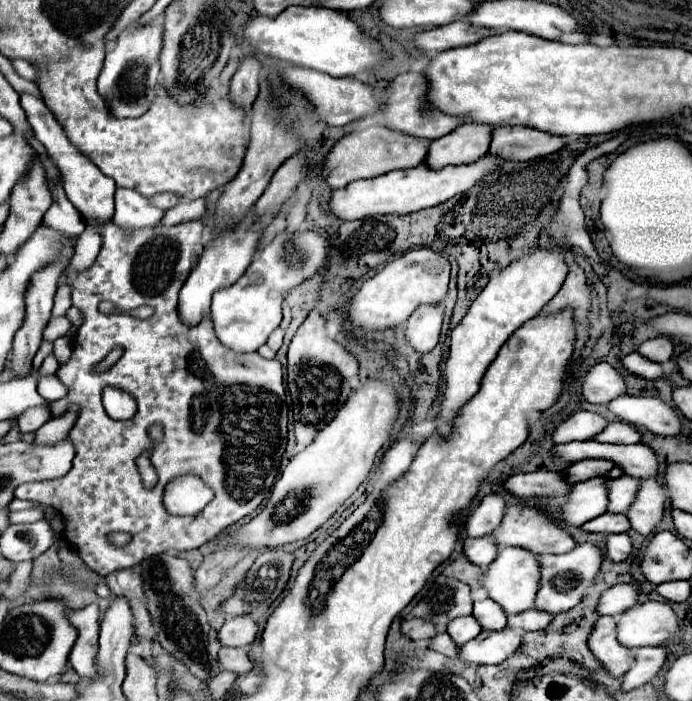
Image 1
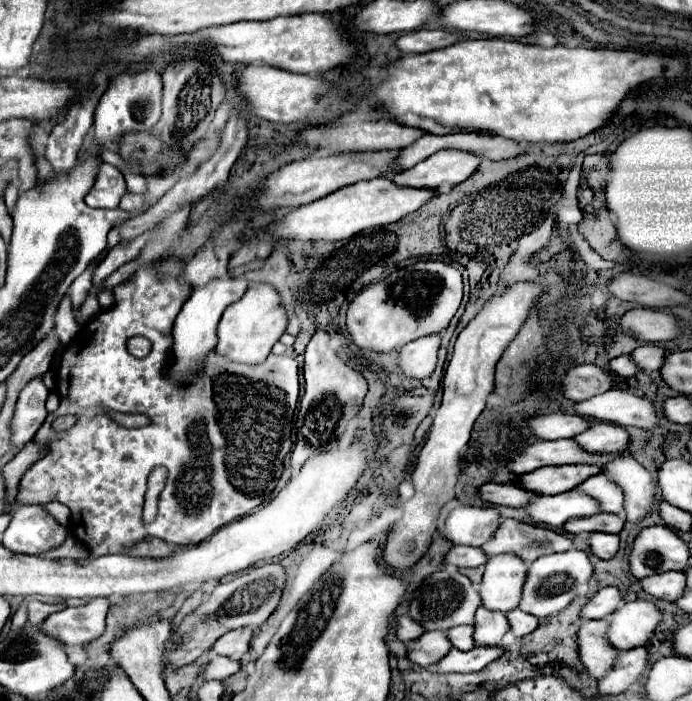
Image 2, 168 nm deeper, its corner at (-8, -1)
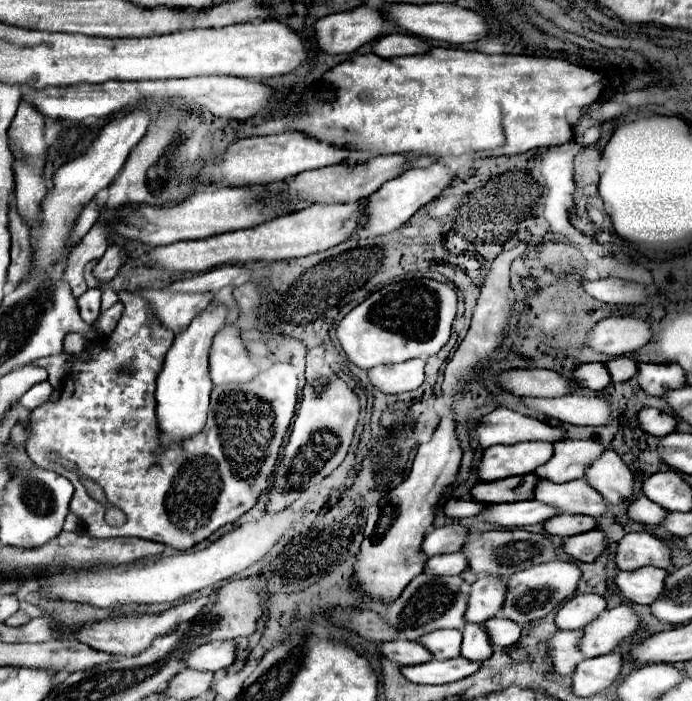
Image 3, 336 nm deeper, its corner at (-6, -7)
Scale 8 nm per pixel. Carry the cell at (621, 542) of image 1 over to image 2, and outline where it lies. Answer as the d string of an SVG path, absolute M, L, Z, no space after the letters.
M595 531L595 533L589 533L587 543L593 555L597 555L599 559L611 559L619 549L619 535Z

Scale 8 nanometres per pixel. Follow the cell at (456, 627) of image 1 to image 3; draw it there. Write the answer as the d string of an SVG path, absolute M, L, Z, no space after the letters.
M445 629L437 633L427 633L419 639L433 653L435 659L453 659L461 655L461 631Z

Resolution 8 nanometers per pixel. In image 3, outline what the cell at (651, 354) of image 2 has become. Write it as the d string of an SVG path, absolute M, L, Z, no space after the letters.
M617 357L617 359L611 359L609 363L607 363L607 369L609 369L609 373L611 373L611 377L613 377L613 381L617 383L617 381L629 381L629 379L633 379L635 375L637 375L637 363L633 361L633 359L629 359L629 357Z

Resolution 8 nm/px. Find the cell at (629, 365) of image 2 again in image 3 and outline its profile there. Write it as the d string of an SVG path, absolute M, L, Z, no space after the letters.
M585 363L585 365L577 367L575 369L575 381L593 389L593 391L601 391L613 383L605 363Z

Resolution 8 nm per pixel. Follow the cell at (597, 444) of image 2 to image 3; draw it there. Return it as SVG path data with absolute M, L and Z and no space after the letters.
M565 439L555 443L553 461L541 465L535 475L553 483L565 483L585 477L587 467L603 455L607 447L597 439Z

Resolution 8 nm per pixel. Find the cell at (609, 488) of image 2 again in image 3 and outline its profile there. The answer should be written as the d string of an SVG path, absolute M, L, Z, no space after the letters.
M541 479L535 489L535 499L557 505L563 513L581 513L591 517L601 517L607 513L609 503L597 493L585 479L575 479L569 483L553 483Z

